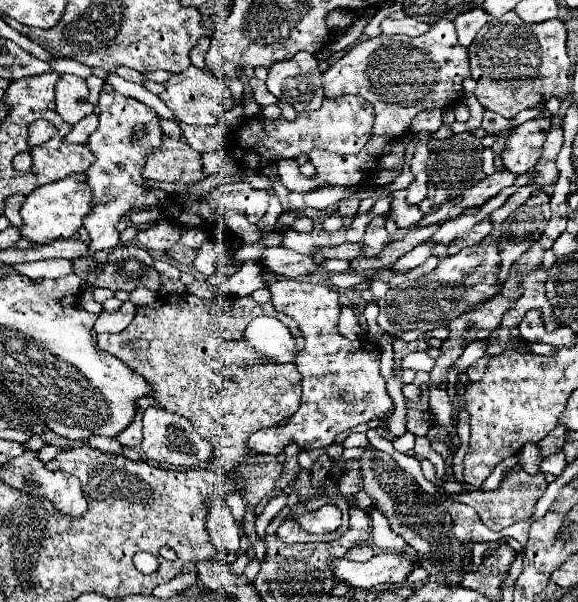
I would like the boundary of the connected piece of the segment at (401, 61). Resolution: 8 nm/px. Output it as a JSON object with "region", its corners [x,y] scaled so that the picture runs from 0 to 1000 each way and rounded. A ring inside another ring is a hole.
{"region":[[[761,33],[761,37],[754,37],[751,43],[747,43],[747,50],[740,50],[734,60],[727,60],[727,63],[706,63],[706,60],[664,60],[664,56],[657,56],[657,60],[651,60],[651,63],[637,63],[637,66],[623,66],[616,76],[609,76],[592,96],[585,96],[561,123],[557,123],[557,140],[561,140],[561,156],[564,156],[564,163],[581,163],[581,159],[592,159],[592,156],[619,156],[619,159],[626,159],[630,166],[637,166],[644,176],[647,176],[647,183],[651,183],[651,206],[647,206],[647,223],[644,223],[644,229],[637,233],[637,239],[630,243],[630,249],[623,249],[619,256],[612,256],[612,259],[574,259],[574,256],[567,256],[567,252],[561,252],[561,249],[540,249],[533,259],[536,259],[536,269],[543,272],[543,279],[547,279],[547,292],[543,296],[529,296],[526,302],[491,302],[491,296],[484,296],[488,299],[488,306],[498,312],[498,316],[505,316],[505,319],[522,319],[522,322],[529,322],[529,319],[540,319],[540,316],[550,316],[550,312],[561,312],[561,309],[578,309],[578,306],[623,306],[626,302],[626,296],[630,292],[640,292],[640,289],[647,289],[647,282],[651,282],[651,262],[654,262],[654,252],[661,249],[661,243],[664,243],[664,236],[675,236],[675,233],[682,233],[682,229],[692,229],[699,219],[706,219],[706,209],[709,209],[709,199],[727,186],[727,183],[737,183],[737,179],[772,179],[775,173],[779,176],[785,176],[785,173],[792,173],[796,169],[796,163],[799,163],[799,130],[803,126],[810,126],[813,123],[813,113],[810,113],[810,83],[803,80],[803,76],[796,76],[792,73],[792,66],[789,66],[789,47],[785,47],[785,40],[782,37],[775,37],[775,33]]]}

